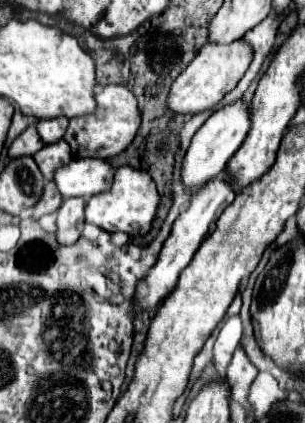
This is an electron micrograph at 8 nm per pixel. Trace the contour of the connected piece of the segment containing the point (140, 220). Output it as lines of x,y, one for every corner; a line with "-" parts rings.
118,167
114,173
112,189
94,195
86,203
86,223
98,225
108,233
124,231
128,235
146,235
152,229
158,205
160,205
160,193
156,189
156,183
146,171
132,167

